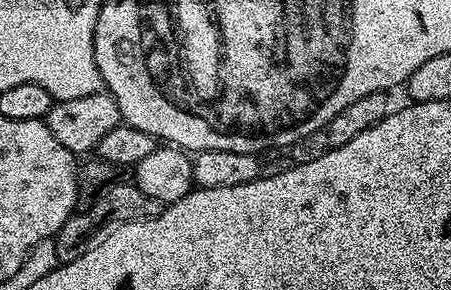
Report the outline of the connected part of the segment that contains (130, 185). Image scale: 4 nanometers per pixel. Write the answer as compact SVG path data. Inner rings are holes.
M133 181L122 182L109 183L104 190L94 196L92 202L87 206L91 206L87 211L79 210L70 215L68 221L64 221L64 225L53 238L59 263L76 261L76 257L80 257L89 247L93 247L103 233L117 227L119 223L151 219L162 212L164 204L156 201L156 197L148 197Z

